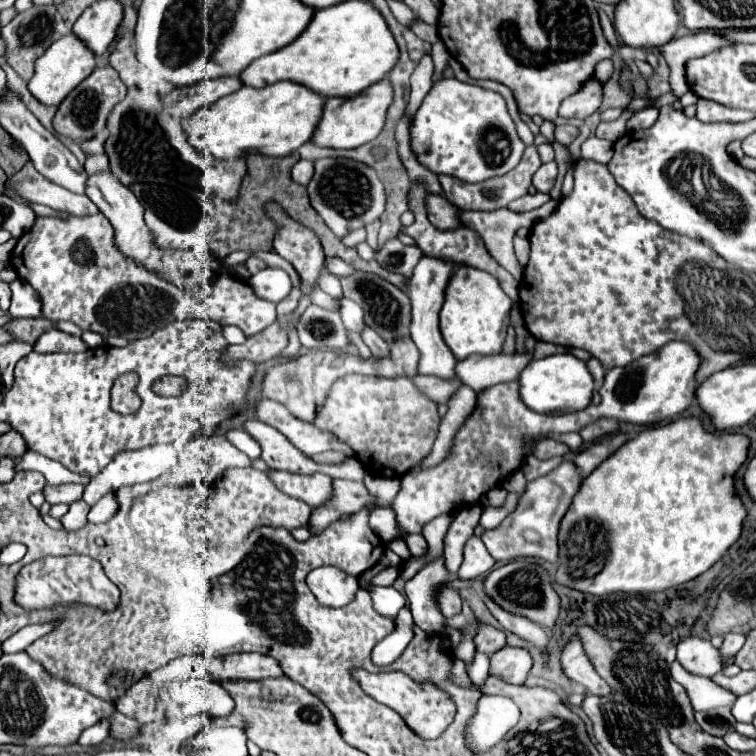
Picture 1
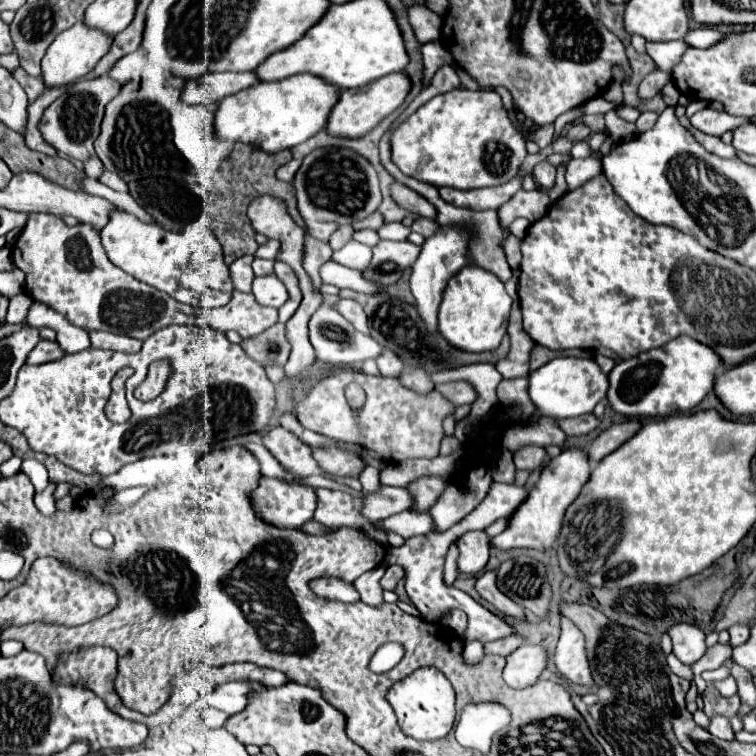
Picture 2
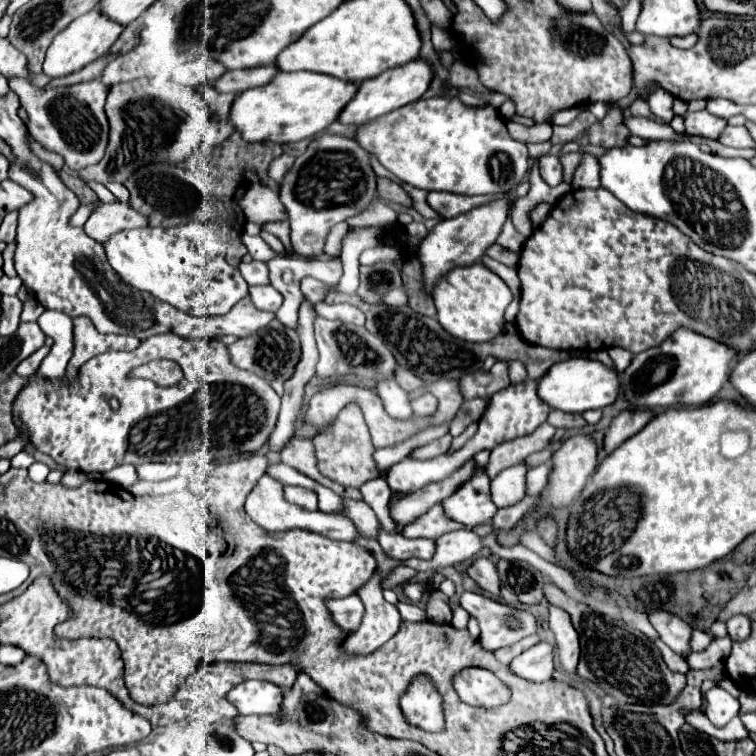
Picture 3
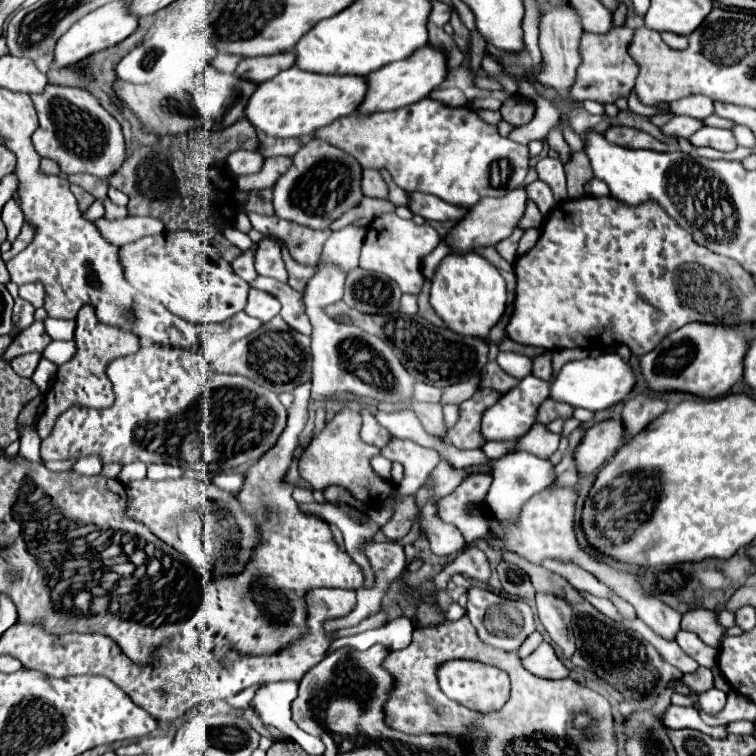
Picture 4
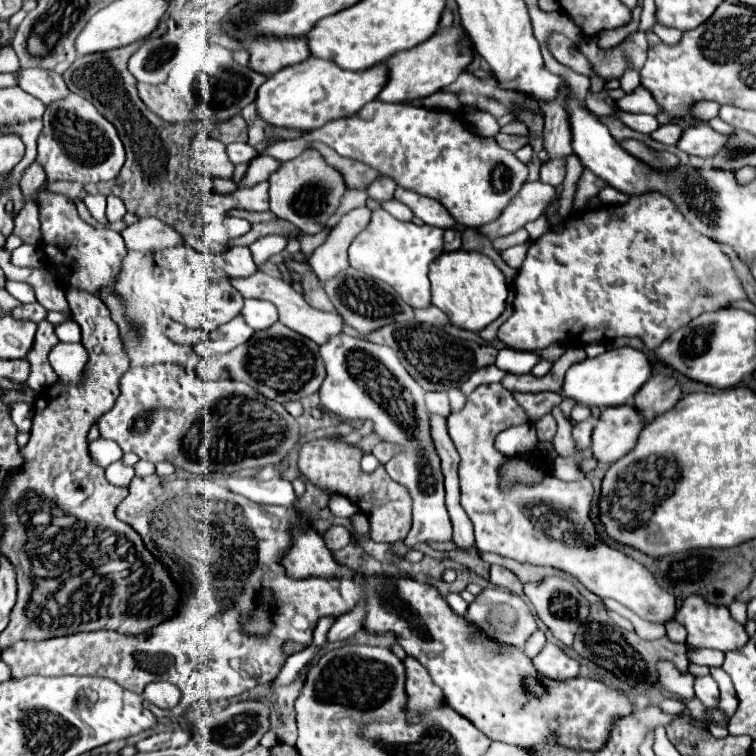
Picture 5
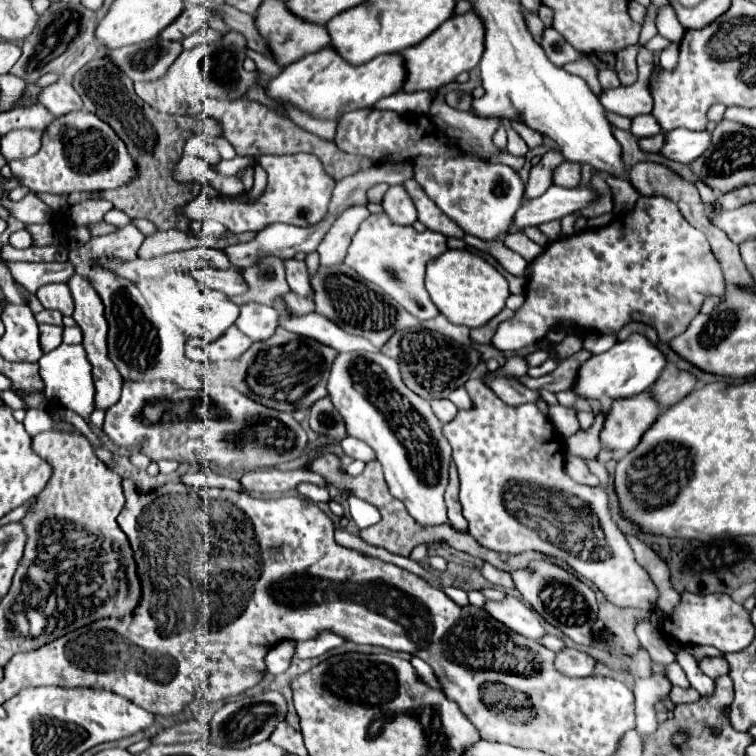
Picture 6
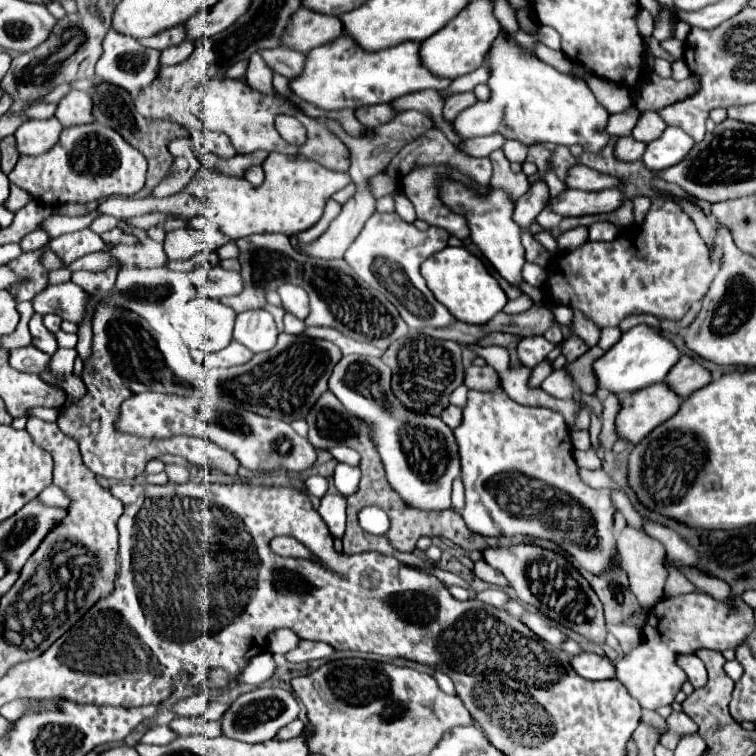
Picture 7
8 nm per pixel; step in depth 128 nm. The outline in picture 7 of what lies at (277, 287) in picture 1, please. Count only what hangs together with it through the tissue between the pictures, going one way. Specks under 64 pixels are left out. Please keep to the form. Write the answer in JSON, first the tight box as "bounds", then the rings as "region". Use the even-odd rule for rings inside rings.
{"bounds":[234,310,276,352],"region":[[[248,310],[236,316],[234,340],[252,352],[266,352],[276,344],[276,324],[266,310]]]}

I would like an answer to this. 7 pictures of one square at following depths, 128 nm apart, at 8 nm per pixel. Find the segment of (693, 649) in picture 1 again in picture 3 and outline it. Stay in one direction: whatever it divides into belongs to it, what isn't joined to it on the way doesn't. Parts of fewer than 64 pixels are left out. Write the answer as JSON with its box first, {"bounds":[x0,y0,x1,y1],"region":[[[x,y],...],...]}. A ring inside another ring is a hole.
{"bounds":[648,610,692,656],"region":[[[654,610],[654,612],[648,612],[648,620],[664,644],[668,644],[678,654],[684,654],[684,656],[690,654],[688,642],[690,642],[692,628],[682,618],[666,610]]]}

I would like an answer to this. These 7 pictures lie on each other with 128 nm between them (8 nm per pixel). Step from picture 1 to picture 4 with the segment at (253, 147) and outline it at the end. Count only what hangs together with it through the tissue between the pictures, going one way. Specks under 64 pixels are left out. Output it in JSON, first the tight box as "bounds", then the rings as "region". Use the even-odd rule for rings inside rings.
{"bounds":[244,66,366,138],"region":[[[292,66],[290,70],[278,72],[272,80],[266,80],[256,88],[256,92],[250,96],[246,104],[244,116],[268,136],[300,138],[314,134],[318,128],[332,124],[336,118],[356,112],[364,96],[366,96],[366,78],[362,76],[316,74]]]}

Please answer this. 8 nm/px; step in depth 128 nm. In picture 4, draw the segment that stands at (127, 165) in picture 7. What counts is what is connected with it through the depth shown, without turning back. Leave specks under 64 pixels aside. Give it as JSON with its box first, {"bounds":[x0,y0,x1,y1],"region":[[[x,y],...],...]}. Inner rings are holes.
{"bounds":[32,84,126,178],"region":[[[50,84],[42,94],[34,94],[32,100],[40,120],[40,128],[36,128],[32,136],[32,144],[40,156],[54,160],[60,166],[60,172],[68,176],[92,174],[108,178],[118,172],[126,158],[120,124],[88,90]]]}

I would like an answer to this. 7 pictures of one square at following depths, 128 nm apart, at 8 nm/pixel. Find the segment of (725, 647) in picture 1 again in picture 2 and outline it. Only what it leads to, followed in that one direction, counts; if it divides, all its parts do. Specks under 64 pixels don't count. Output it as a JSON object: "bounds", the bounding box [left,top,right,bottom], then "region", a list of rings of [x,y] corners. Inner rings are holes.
{"bounds":[728,624,750,646],"region":[[[734,624],[732,628],[728,628],[728,634],[730,634],[730,644],[738,646],[738,644],[744,644],[748,640],[750,628],[746,624]]]}

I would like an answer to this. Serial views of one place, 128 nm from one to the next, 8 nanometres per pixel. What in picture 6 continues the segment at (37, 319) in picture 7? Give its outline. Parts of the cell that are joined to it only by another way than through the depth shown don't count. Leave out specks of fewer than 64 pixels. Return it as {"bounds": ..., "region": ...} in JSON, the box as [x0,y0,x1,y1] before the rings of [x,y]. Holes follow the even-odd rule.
{"bounds":[40,324,62,352],"region":[[[40,324],[40,346],[44,352],[50,352],[62,344],[62,328],[52,324]]]}

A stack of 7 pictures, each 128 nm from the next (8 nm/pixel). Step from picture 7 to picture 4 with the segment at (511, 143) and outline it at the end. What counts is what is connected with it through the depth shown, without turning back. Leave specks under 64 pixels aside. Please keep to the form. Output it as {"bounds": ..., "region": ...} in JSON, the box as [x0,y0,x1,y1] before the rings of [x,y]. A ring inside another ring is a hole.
{"bounds":[500,98,534,128],"region":[[[508,98],[508,100],[504,100],[504,106],[500,108],[500,112],[508,124],[518,128],[518,126],[524,126],[532,120],[534,106],[530,102],[516,102],[514,98]]]}

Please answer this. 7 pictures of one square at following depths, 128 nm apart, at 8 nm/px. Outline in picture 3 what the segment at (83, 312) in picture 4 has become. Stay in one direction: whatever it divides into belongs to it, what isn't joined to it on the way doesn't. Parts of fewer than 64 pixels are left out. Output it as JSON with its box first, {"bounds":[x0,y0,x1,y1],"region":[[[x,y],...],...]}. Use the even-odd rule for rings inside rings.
{"bounds":[66,316,140,382],"region":[[[86,316],[74,318],[74,354],[66,366],[66,382],[78,378],[80,366],[92,356],[98,356],[108,350],[134,350],[140,344],[134,336],[120,334],[100,334]]]}

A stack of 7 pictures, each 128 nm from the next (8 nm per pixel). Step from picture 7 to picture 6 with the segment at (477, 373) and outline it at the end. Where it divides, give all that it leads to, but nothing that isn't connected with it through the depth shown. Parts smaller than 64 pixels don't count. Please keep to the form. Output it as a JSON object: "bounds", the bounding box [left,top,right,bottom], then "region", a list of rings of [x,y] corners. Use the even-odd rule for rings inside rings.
{"bounds":[484,372,538,406],"region":[[[494,372],[494,376],[486,376],[484,384],[488,384],[488,388],[492,388],[492,392],[496,392],[496,396],[512,406],[518,404],[526,404],[526,402],[536,402],[538,400],[538,392],[526,388],[524,384],[520,384],[518,380],[510,380],[504,376],[498,376]]]}

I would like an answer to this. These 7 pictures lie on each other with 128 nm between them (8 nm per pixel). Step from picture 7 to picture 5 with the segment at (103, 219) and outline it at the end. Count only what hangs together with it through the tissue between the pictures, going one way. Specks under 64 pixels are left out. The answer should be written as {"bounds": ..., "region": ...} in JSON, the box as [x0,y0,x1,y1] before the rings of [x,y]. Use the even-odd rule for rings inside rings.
{"bounds":[106,196,126,222],"region":[[[108,196],[108,206],[106,206],[108,222],[118,222],[118,220],[124,218],[124,214],[126,214],[124,204],[116,196]]]}

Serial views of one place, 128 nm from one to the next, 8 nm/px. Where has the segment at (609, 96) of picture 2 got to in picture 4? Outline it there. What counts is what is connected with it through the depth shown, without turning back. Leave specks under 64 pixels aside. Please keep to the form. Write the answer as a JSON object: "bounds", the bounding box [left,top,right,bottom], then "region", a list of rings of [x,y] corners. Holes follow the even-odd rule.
{"bounds":[604,128,668,152],"region":[[[608,128],[604,132],[608,142],[614,142],[624,148],[634,148],[634,150],[654,150],[654,152],[666,152],[668,146],[654,140],[650,134],[634,130],[634,128]]]}

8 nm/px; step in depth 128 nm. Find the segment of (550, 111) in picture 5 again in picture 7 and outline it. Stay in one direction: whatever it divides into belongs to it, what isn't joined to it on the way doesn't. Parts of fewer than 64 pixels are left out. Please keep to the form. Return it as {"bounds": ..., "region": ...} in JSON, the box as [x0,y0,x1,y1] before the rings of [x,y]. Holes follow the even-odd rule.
{"bounds":[512,180,548,230],"region":[[[538,180],[530,186],[530,190],[516,202],[512,220],[520,226],[520,230],[528,230],[530,224],[536,222],[536,216],[546,208],[548,204],[548,186],[544,180]]]}

